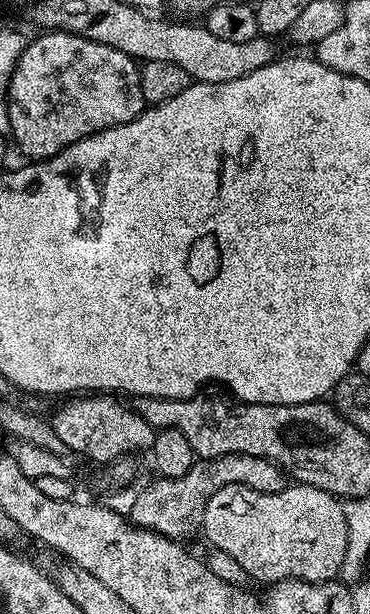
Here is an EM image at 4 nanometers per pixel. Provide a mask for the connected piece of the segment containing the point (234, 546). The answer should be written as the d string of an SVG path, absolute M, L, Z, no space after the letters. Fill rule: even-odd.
M287 484L275 493L252 491L252 487L229 485L220 487L202 516L201 532L213 548L226 551L244 567L247 578L266 581L267 586L279 581L332 581L341 574L344 551L348 547L348 523L346 507L339 498L328 491L320 491L311 485Z

